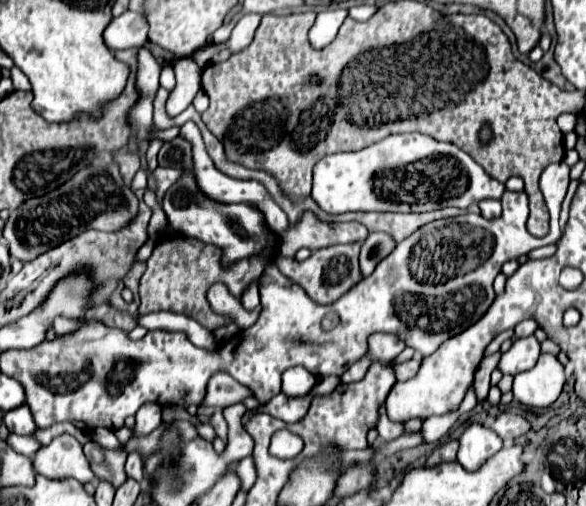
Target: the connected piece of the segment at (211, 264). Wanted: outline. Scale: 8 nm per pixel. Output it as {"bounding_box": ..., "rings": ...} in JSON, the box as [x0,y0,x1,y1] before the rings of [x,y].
{"bounding_box":[139,239,263,331],"rings":[[[161,239],[159,245],[153,249],[153,255],[147,261],[147,269],[141,277],[141,305],[139,315],[143,313],[155,313],[155,311],[171,311],[171,313],[183,313],[187,317],[193,317],[197,323],[201,323],[207,331],[215,331],[219,327],[225,327],[231,323],[229,317],[223,317],[211,309],[207,303],[207,289],[213,283],[225,283],[231,295],[241,299],[243,291],[261,277],[263,273],[263,261],[261,259],[243,259],[235,263],[229,269],[219,267],[221,249],[215,245],[205,245],[201,241],[193,239]]]}

